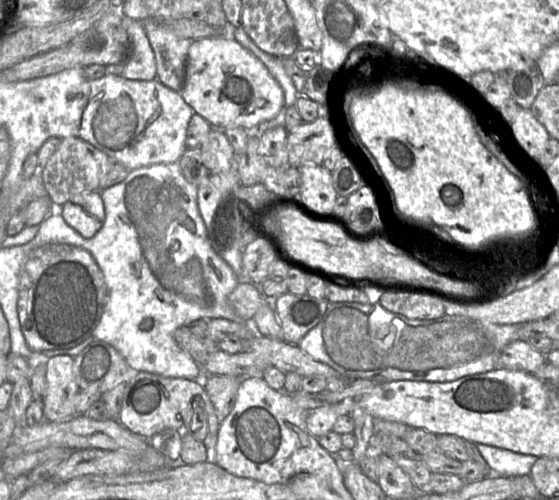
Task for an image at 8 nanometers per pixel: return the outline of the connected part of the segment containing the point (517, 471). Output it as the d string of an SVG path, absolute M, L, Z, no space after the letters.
M476 444L477 450L487 463L491 474L507 477L529 475L537 457L516 453L485 444Z

